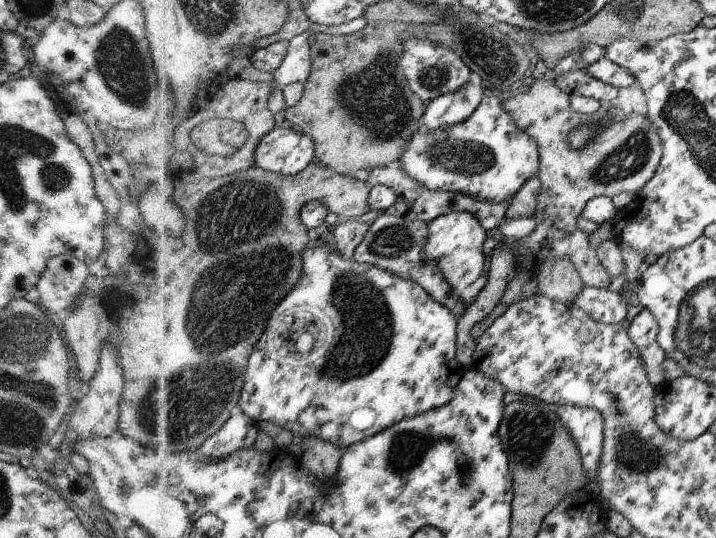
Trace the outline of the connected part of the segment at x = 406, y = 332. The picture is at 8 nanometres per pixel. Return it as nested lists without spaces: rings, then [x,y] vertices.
[[[327,246],[308,249],[305,257],[305,273],[300,284],[289,297],[273,312],[271,321],[267,324],[267,331],[257,346],[249,362],[249,369],[246,371],[245,389],[241,396],[240,408],[246,411],[256,420],[269,420],[280,424],[287,430],[292,430],[297,442],[314,435],[322,437],[328,442],[337,444],[339,447],[349,447],[364,442],[370,437],[392,428],[403,420],[418,417],[434,409],[442,409],[453,400],[455,390],[464,379],[466,369],[462,367],[457,358],[457,319],[449,307],[432,298],[425,287],[401,275],[391,273],[382,267],[367,265],[356,260],[346,260],[341,257],[337,250],[330,252]]]

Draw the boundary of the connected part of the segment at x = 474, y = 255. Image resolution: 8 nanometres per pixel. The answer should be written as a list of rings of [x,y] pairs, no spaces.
[[[456,211],[435,218],[428,226],[429,236],[425,244],[425,253],[435,261],[445,281],[467,308],[488,282],[488,273],[484,266],[486,258],[482,252],[486,231],[475,215]]]

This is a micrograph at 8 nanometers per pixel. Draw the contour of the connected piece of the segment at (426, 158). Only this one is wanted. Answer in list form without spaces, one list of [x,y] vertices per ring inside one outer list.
[[[484,96],[465,121],[433,131],[424,131],[422,127],[413,134],[412,141],[406,145],[401,161],[406,174],[428,190],[460,193],[494,204],[511,201],[528,179],[537,176],[541,164],[537,140],[510,118],[503,109],[503,101],[496,96]]]

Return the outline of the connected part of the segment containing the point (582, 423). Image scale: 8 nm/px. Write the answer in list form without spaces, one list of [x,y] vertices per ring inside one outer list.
[[[560,405],[558,416],[577,443],[582,466],[589,475],[589,480],[596,481],[605,440],[601,411],[592,407]]]

